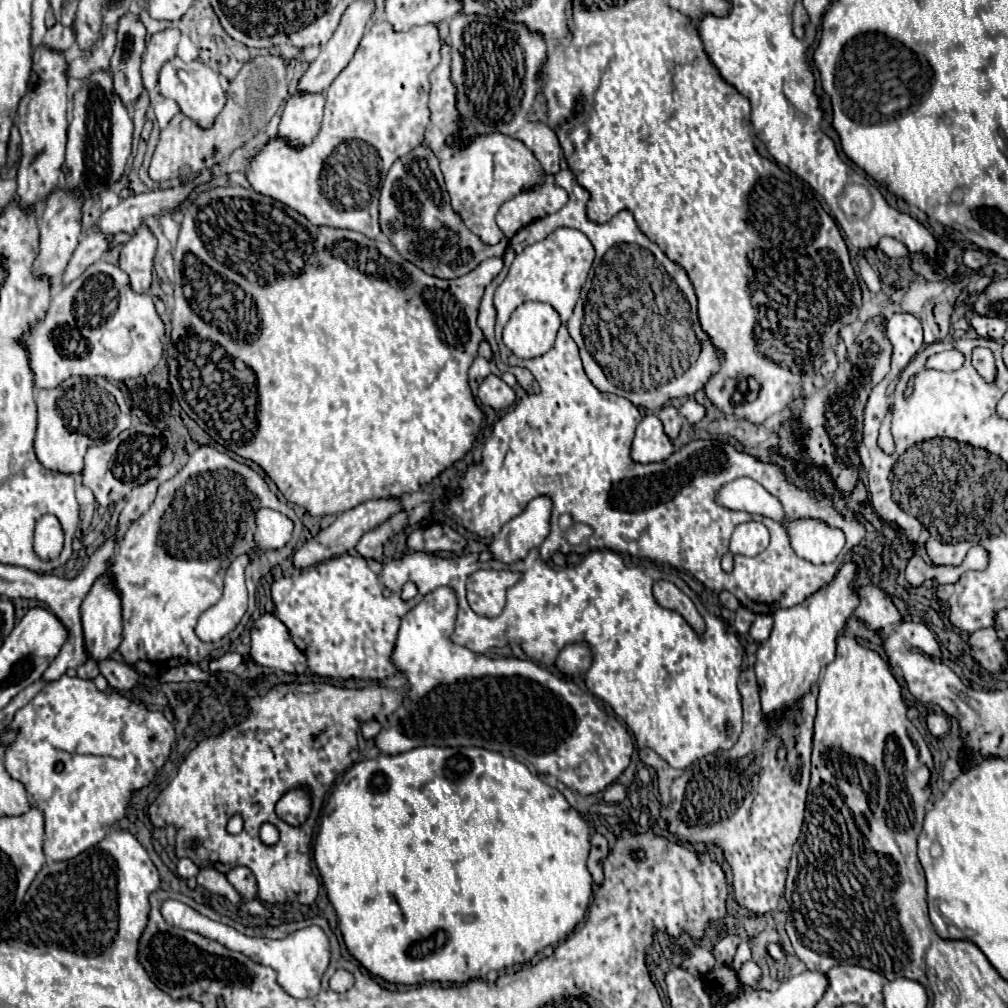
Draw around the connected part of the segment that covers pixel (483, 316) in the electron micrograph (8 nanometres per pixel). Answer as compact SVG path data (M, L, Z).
M564 169L554 179L556 185L568 193L568 203L560 211L532 221L510 239L510 245L504 253L504 269L486 287L486 293L482 297L478 325L484 331L486 341L492 345L498 369L502 373L510 371L524 391L540 391L540 385L528 369L510 367L500 361L498 345L494 339L496 309L492 305L492 297L496 285L504 281L514 257L524 247L542 241L558 227L572 227L582 231L592 241L596 255L592 275L589 275L582 288L572 317L567 323L590 381L600 391L622 395L636 407L650 411L662 409L664 403L674 397L690 397L700 391L708 377L718 371L722 355L712 347L710 337L700 329L696 321L696 295L686 271L672 263L658 247L654 247L652 241L642 235L630 211L620 211L612 221L596 225L586 217L588 193L574 181L574 175Z

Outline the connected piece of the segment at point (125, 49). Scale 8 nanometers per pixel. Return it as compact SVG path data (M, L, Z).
M126 13L118 21L118 43L110 59L110 71L114 75L114 93L130 105L142 93L140 63L144 51L146 27L140 21L138 13Z

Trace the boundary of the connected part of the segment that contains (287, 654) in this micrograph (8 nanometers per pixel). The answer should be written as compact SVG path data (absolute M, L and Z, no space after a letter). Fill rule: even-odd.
M272 613L256 619L250 631L250 659L270 669L284 669L286 673L304 673L308 661L304 653L292 643L286 625Z

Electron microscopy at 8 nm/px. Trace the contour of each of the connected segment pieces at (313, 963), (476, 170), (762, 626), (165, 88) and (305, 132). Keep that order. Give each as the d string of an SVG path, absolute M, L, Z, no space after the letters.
M172 899L164 901L162 917L166 919L166 923L170 923L174 927L196 931L204 937L210 937L210 939L226 945L232 951L240 951L240 953L248 955L250 959L254 959L258 963L272 967L278 975L280 987L296 999L314 997L320 991L322 975L324 975L324 971L328 969L328 963L330 963L330 943L328 943L328 937L324 935L324 931L316 925L300 929L300 931L296 931L296 933L292 933L292 935L288 935L286 939L280 939L280 941L272 941L272 939L266 939L266 937L246 937L240 931L236 931L228 925L222 925L218 921L212 921L212 919L200 915L198 911L194 911L192 907L188 907L180 901L172 901Z
M440 21L436 23L436 27L440 31L440 39L444 41L444 45L440 53L442 61L430 75L430 85L432 85L430 103L428 103L430 123L426 127L424 145L428 145L440 161L440 169L444 173L452 209L460 215L464 225L472 233L476 233L476 237L480 237L486 245L496 245L500 239L504 239L504 233L494 221L500 205L512 199L514 195L540 185L544 181L544 175L530 149L522 141L516 141L514 137L508 137L504 133L488 133L488 135L468 137L468 141L462 141L460 113L456 109L456 85L452 85L452 77L450 77L452 57L448 45L448 23Z
M758 615L756 621L754 621L752 627L750 627L750 637L752 637L754 641L762 643L762 641L768 639L770 631L772 631L772 617L770 617L770 615Z
M174 57L172 61L168 61L160 71L160 85L158 87L164 97L174 99L180 105L182 113L188 115L190 119L194 119L200 127L210 127L214 123L214 117L222 111L222 107L226 103L218 73L214 69L208 69L208 65L204 65L198 59L184 63L180 57Z
M294 93L286 101L282 121L278 127L278 137L288 139L294 147L308 145L320 131L324 93Z

